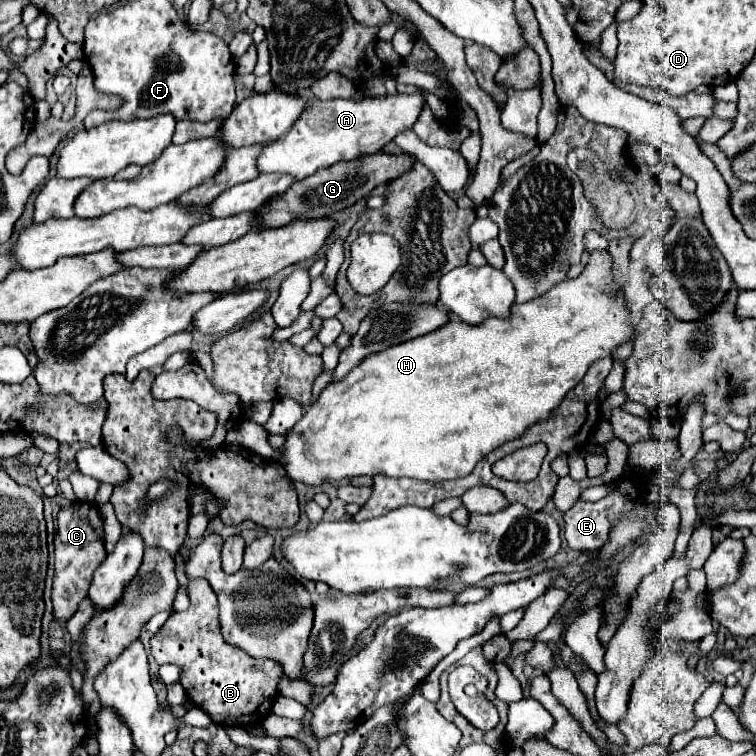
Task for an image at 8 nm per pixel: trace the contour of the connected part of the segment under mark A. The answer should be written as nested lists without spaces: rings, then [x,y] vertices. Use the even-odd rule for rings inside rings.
[[[386,94],[362,100],[326,100],[312,102],[292,124],[286,136],[264,144],[258,156],[260,174],[290,174],[296,180],[312,176],[316,170],[336,162],[350,162],[380,152],[398,132],[412,128],[424,106],[420,94]]]

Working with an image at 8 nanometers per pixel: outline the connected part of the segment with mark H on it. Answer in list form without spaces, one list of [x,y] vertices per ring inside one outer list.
[[[594,252],[578,278],[556,284],[552,292],[528,304],[514,304],[510,320],[492,318],[478,326],[452,320],[428,336],[370,354],[340,382],[330,382],[296,422],[296,428],[288,430],[278,460],[286,470],[286,478],[320,486],[328,480],[340,482],[364,474],[416,478],[424,482],[468,476],[488,452],[516,438],[528,424],[544,420],[584,378],[584,372],[594,360],[612,354],[628,338],[634,340],[636,334],[628,300],[606,294],[606,288],[624,292],[612,284],[612,258],[608,252]]]

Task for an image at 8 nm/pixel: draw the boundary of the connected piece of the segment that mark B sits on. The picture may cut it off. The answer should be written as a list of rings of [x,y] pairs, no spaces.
[[[188,580],[188,596],[190,608],[186,612],[172,612],[166,624],[152,636],[154,660],[158,664],[176,664],[182,668],[180,684],[188,700],[202,708],[214,724],[244,726],[262,722],[278,696],[278,684],[284,676],[280,662],[252,658],[244,650],[224,642],[216,592],[206,580]]]

